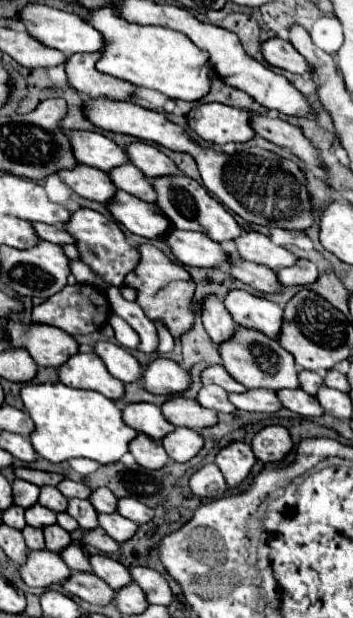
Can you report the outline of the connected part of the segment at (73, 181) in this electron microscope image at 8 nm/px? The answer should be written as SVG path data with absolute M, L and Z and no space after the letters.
M78 165L72 171L64 169L58 175L68 187L72 187L72 191L76 191L80 197L90 201L110 203L118 191L112 179L104 171L88 167L88 165Z

